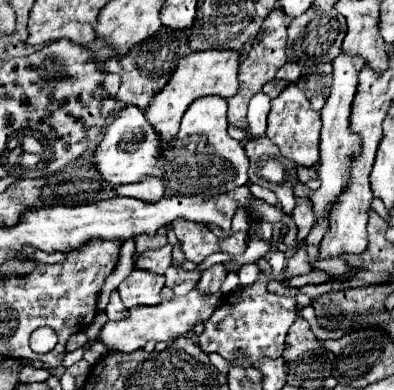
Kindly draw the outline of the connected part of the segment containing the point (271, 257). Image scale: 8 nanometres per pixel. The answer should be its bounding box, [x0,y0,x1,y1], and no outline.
[264,251,286,281]

